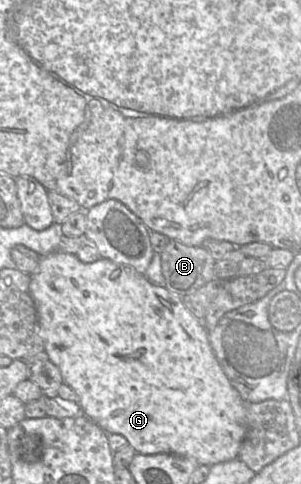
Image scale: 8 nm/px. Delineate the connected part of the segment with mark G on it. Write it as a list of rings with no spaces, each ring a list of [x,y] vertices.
[[[57,250],[41,256],[36,271],[31,275],[30,294],[38,314],[44,349],[49,360],[61,372],[63,382],[71,387],[80,400],[83,414],[107,434],[124,436],[136,453],[143,455],[171,454],[196,460],[199,465],[212,466],[234,460],[247,431],[247,403],[232,386],[218,363],[209,342],[208,330],[184,305],[182,297],[171,293],[165,286],[153,284],[145,275],[126,264],[107,258],[92,263],[81,262],[76,255]]]

